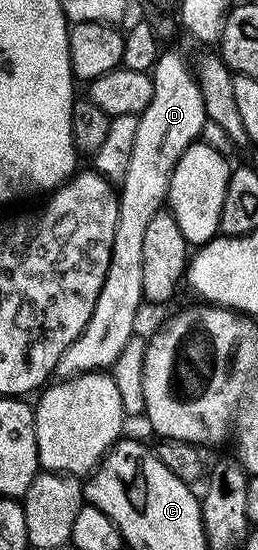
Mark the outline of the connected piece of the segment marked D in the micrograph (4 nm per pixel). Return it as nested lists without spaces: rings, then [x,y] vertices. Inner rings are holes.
[[[165,49],[158,55],[153,67],[153,100],[138,115],[136,136],[133,139],[132,156],[129,159],[129,168],[118,187],[119,211],[117,212],[117,232],[113,232],[113,252],[109,260],[109,272],[105,272],[105,284],[101,284],[101,292],[97,296],[97,304],[93,308],[93,316],[89,324],[69,344],[69,348],[59,357],[59,363],[54,373],[59,376],[74,376],[88,372],[99,372],[104,368],[111,368],[115,361],[123,354],[123,349],[131,342],[131,333],[135,330],[135,317],[139,314],[139,305],[144,305],[145,299],[141,288],[141,255],[145,245],[145,231],[149,220],[157,216],[159,210],[164,209],[167,202],[169,184],[173,176],[173,168],[177,160],[193,143],[200,141],[203,125],[208,121],[205,112],[205,100],[201,96],[199,79],[195,71],[175,50]]]

